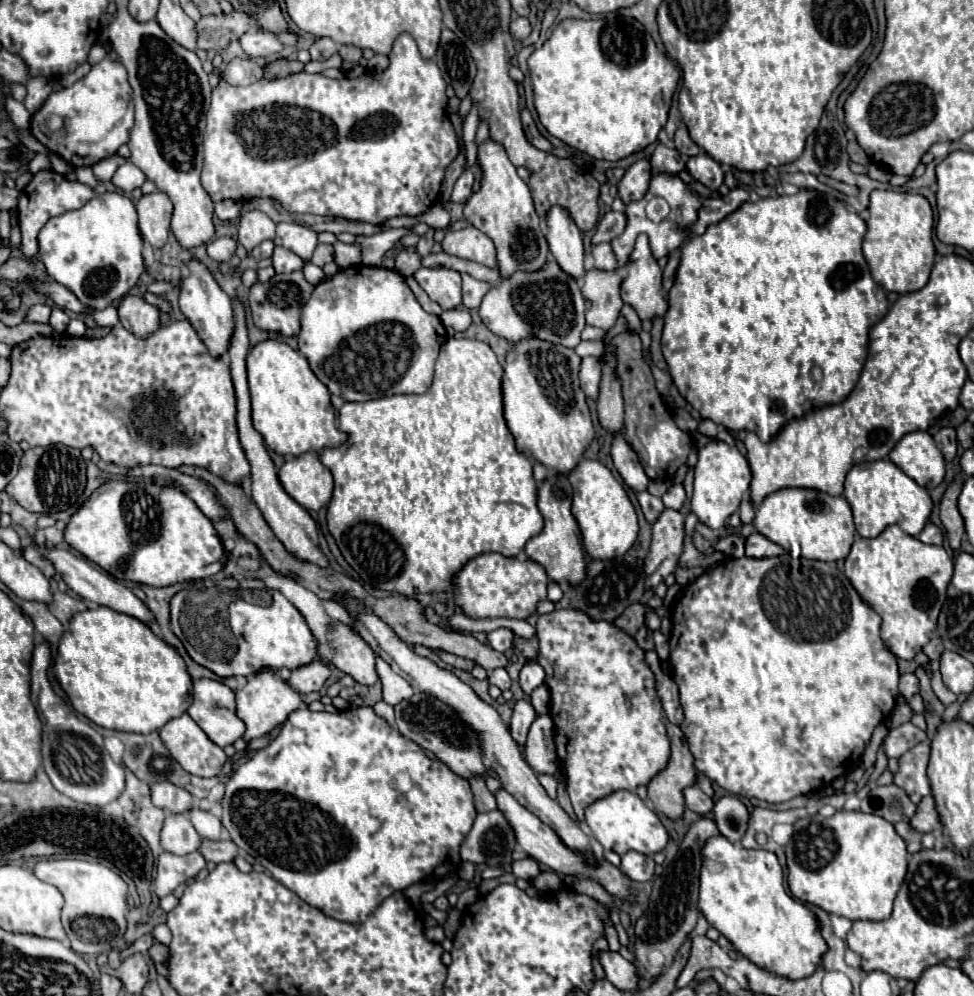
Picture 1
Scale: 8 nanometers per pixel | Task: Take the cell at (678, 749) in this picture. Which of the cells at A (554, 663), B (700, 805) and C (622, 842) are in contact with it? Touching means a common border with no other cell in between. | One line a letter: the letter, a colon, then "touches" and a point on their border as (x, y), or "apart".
A: touches (669, 753)
B: touches (682, 793)
C: touches (654, 809)

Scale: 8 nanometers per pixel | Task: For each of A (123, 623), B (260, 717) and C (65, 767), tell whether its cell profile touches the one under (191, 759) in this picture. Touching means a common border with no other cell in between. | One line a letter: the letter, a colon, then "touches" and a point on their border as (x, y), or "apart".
A: touches (172, 718)
B: apart
C: apart

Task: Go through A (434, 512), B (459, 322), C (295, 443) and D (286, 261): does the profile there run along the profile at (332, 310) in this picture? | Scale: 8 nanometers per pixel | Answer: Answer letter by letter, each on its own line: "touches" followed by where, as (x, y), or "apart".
A: touches (406, 393)
B: touches (442, 322)
C: touches (313, 372)
D: apart

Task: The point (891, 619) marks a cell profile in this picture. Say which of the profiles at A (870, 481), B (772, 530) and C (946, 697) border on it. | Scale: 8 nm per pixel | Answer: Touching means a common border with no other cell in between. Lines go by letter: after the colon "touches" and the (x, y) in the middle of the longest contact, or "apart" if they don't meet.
A: touches (885, 528)
B: touches (850, 548)
C: apart

